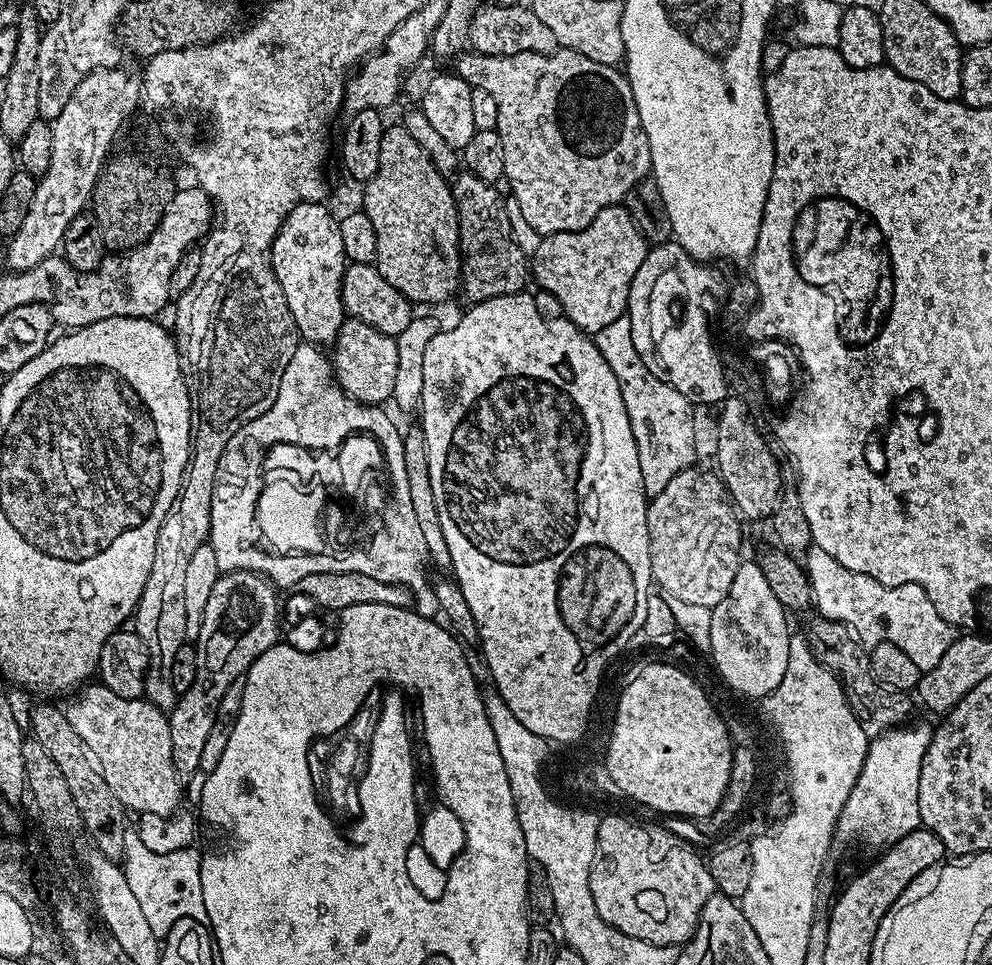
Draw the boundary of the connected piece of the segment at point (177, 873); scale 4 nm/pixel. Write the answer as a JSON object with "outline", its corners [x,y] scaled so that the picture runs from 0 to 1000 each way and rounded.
{"outline":[[[126,857],[123,887],[125,906],[150,961],[160,972],[168,970],[175,958],[184,952],[209,956],[210,948],[204,932],[203,886],[203,882],[194,877],[159,885],[139,870],[136,857]]]}

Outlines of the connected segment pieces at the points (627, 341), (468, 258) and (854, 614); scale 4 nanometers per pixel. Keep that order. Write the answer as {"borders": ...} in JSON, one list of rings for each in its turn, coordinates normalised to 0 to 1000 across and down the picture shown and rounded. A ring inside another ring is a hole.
{"borders":[[[[633,326],[619,331],[610,341],[601,344],[598,352],[624,396],[627,417],[631,420],[632,432],[635,433],[639,458],[643,465],[650,513],[655,516],[662,514],[680,491],[699,484],[703,478],[701,420],[690,408],[667,396],[651,379],[651,375],[639,360]]],[[[471,176],[465,177],[455,188],[455,193],[458,213],[462,218],[466,307],[468,303],[472,313],[483,313],[529,302],[531,294],[528,293],[534,290],[534,269],[522,259],[522,251],[518,251],[504,195]]],[[[822,566],[815,568],[813,578],[821,630],[826,637],[858,651],[863,662],[872,669],[897,665],[905,669],[905,674],[913,674],[928,698],[946,690],[946,682],[950,682],[950,678],[954,678],[960,668],[962,652],[952,644],[950,636],[946,636],[942,624],[938,624],[929,607],[893,607],[889,603],[881,603],[881,599],[873,595],[853,591],[849,582],[841,582],[833,570]]]]}

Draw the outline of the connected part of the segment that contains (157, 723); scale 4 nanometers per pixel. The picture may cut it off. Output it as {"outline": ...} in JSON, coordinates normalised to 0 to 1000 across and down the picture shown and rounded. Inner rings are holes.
{"outline":[[[90,708],[64,735],[79,759],[111,819],[130,842],[171,846],[183,833],[183,805],[175,798],[169,743],[148,724],[132,725],[115,719],[106,709]]]}

